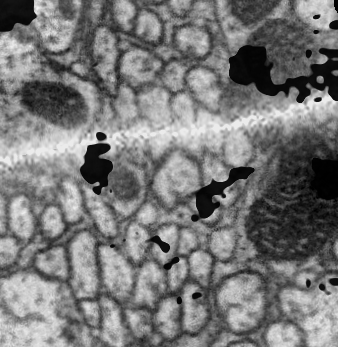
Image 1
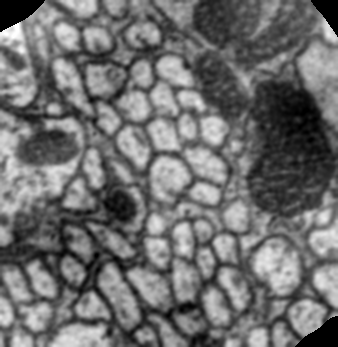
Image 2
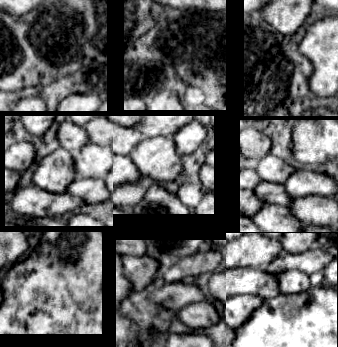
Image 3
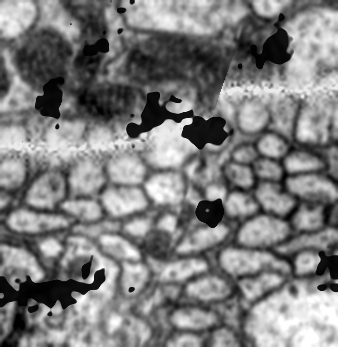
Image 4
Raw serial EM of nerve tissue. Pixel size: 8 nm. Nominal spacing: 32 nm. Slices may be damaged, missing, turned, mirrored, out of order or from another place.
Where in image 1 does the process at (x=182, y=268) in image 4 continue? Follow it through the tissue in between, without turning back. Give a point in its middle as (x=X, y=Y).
(x=69, y=197)

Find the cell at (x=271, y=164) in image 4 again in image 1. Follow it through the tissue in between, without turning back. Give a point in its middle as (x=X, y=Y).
(x=177, y=273)

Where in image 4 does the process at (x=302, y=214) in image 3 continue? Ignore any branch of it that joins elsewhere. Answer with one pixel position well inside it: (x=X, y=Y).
(x=317, y=188)

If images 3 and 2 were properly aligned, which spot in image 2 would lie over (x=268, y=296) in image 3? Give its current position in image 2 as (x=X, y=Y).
(x=121, y=323)

